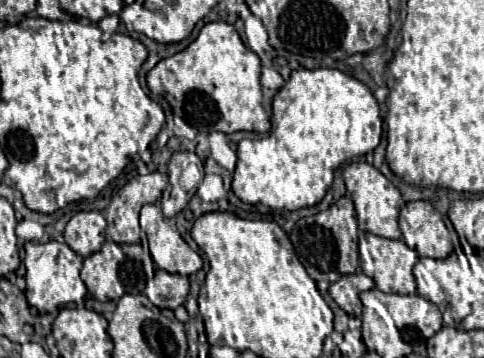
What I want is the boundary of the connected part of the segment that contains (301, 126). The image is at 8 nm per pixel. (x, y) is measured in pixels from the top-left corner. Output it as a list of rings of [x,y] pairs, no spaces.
[[[298,69],[292,71],[286,85],[274,95],[269,139],[242,139],[238,143],[238,163],[232,179],[232,191],[246,203],[262,203],[272,209],[295,211],[322,201],[332,187],[334,169],[346,159],[372,153],[382,138],[383,119],[372,91],[352,75],[338,69]]]

